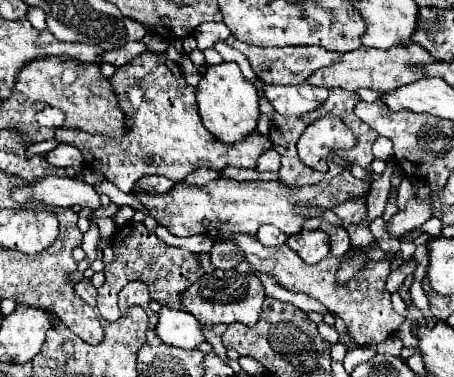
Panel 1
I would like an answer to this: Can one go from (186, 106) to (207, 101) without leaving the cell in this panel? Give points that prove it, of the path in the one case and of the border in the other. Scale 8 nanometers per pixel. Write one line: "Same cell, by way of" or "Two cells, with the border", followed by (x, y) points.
Two cells, with the border (202, 70), (201, 81), (195, 90), (195, 98), (203, 126), (215, 138), (226, 143), (240, 142), (243, 138), (247, 137), (247, 134), (257, 129)

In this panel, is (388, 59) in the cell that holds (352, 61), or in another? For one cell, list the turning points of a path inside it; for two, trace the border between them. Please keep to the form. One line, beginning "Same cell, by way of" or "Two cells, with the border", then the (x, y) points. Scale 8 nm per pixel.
Same cell, by way of (370, 62)

